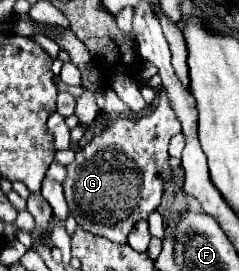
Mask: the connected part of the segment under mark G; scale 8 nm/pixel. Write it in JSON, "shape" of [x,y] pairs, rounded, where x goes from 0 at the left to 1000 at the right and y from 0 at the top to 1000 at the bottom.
{"shape":[[[669,321],[661,387],[628,424],[544,432],[544,439],[510,424],[477,439],[452,461],[452,476],[435,476],[418,498],[393,498],[385,520],[351,535],[318,565],[318,587],[276,616],[285,646],[268,668],[268,720],[326,830],[393,867],[469,882],[485,897],[527,897],[552,823],[569,823],[577,808],[611,808],[669,756],[686,675],[711,661],[720,638],[720,616],[703,601],[703,520],[753,483],[762,483],[762,454],[711,387],[703,343],[686,336],[686,321]]]}

